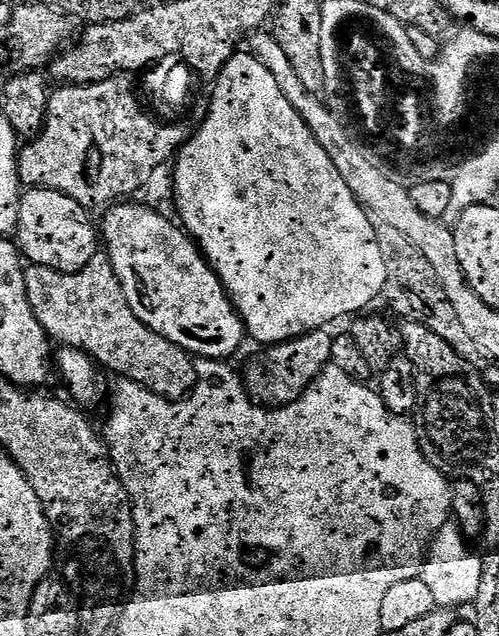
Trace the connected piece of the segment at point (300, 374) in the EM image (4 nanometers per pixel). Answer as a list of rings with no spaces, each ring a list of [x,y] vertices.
[[[314,329],[295,340],[264,348],[243,372],[243,384],[248,395],[266,407],[289,405],[304,393],[322,370],[330,364],[333,339],[325,329]]]

